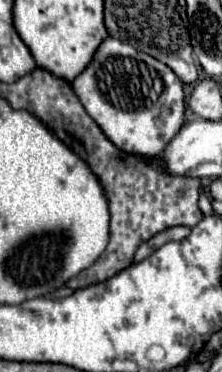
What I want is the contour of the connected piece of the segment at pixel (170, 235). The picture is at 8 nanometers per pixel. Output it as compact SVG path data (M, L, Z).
M179 225L179 227L169 227L169 229L165 229L161 235L157 235L157 237L153 239L153 243L149 241L149 245L155 247L159 241L181 241L181 239L185 239L189 233L191 233L191 229L189 229L189 227L183 227L183 225Z

